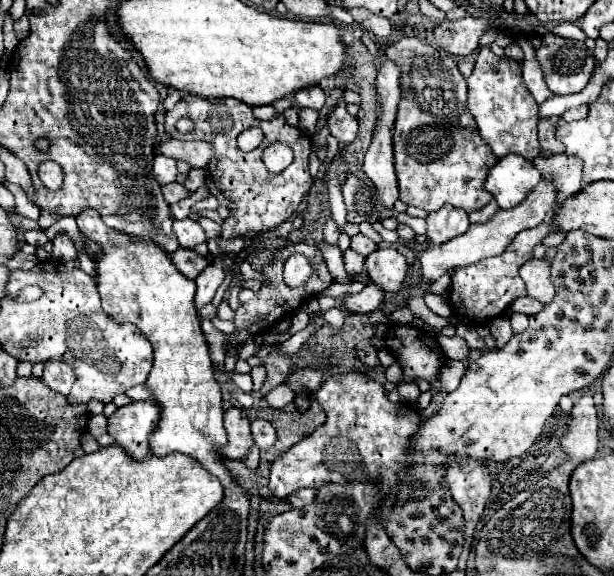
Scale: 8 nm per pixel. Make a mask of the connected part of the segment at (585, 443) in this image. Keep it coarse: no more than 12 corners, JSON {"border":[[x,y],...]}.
{"border":[[582,394],[572,408],[572,426],[562,436],[576,468],[598,450],[598,418],[592,394]]}

